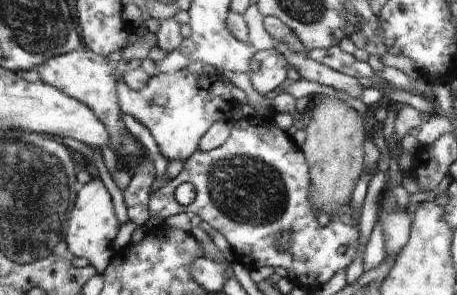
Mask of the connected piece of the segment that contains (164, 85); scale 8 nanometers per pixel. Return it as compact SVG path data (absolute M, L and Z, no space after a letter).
M187 67L184 70L174 73L159 73L150 79L148 87L144 91L136 91L132 89L126 80L125 74L120 75L120 103L123 105L125 113L134 115L141 121L151 132L158 145L160 145L160 153L162 157L166 157L168 163L174 160L186 161L192 153L198 150L198 142L208 129L216 122L221 120L232 120L234 111L239 103L232 97L232 83L224 83L221 74L215 75L192 75Z

